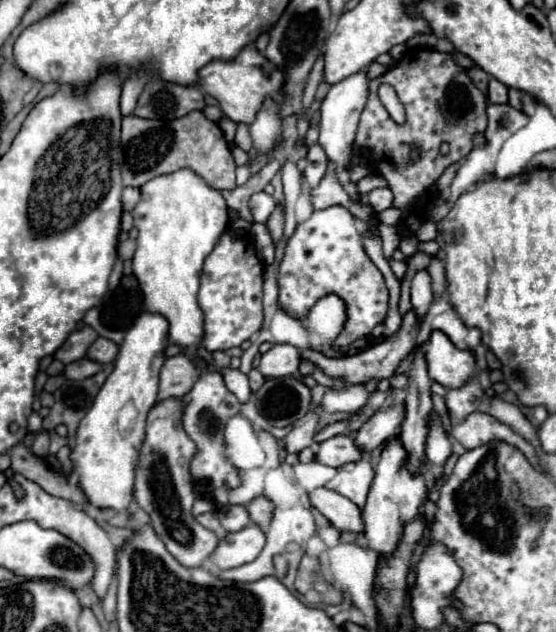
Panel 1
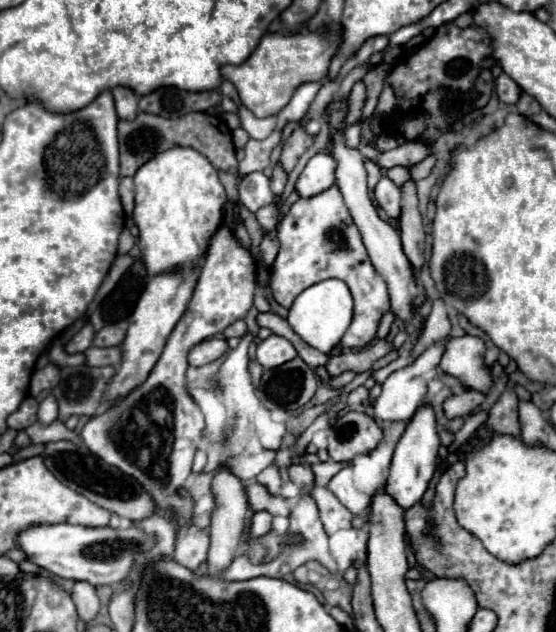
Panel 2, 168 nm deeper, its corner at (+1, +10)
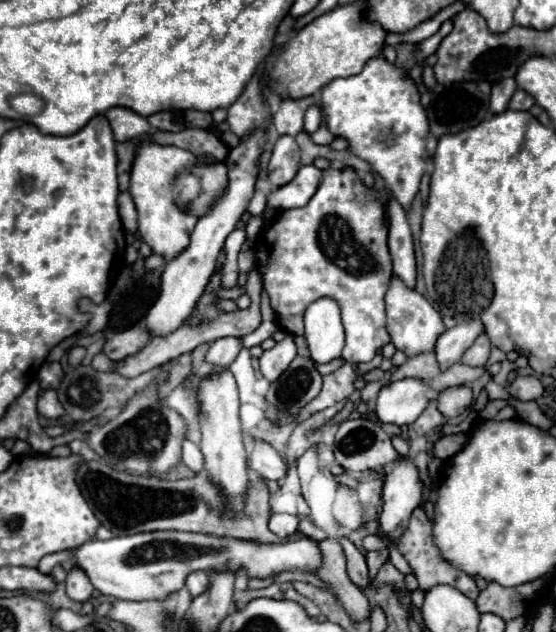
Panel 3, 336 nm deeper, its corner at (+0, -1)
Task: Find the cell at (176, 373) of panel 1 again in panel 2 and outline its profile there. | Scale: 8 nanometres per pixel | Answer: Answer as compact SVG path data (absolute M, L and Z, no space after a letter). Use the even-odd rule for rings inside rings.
M208 338L200 344L196 344L190 354L188 354L188 362L192 366L202 366L208 362L218 360L220 356L224 356L228 352L228 342L224 338Z

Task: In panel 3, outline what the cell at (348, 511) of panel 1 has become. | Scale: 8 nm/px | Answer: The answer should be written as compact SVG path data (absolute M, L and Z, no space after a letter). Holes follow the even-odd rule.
M255 441L253 453L249 455L249 467L257 471L261 477L267 477L273 481L283 479L287 473L287 465L279 457L279 453L269 443L263 443L263 441Z

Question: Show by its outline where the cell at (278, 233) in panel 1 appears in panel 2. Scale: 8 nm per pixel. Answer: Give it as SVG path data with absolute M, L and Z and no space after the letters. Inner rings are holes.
M274 164L274 174L272 174L272 192L274 194L280 194L284 192L284 186L286 186L286 180L288 180L288 172L280 166L280 164Z

